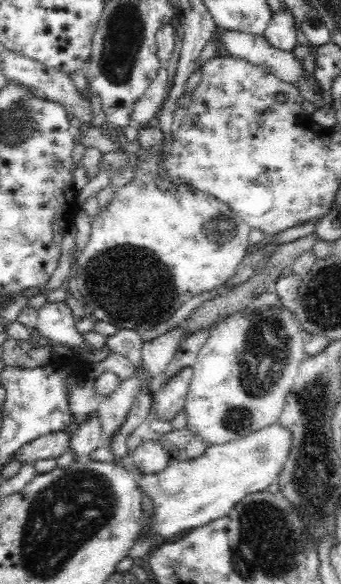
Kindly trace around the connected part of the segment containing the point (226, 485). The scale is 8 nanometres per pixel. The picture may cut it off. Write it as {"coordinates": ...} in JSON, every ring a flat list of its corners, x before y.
{"coordinates":[[274,422,268,427,248,434,247,436,235,439,225,444,217,444,207,447,207,450,193,458,193,460,176,460,169,458,168,466,155,474,141,474,137,478,143,494,149,494,155,503,155,518,151,531,164,538,172,538,186,530,199,528,226,516,241,500,248,495,268,491,268,488,279,482,279,476,285,469,291,446,291,436,289,428,283,427,281,423]]}

